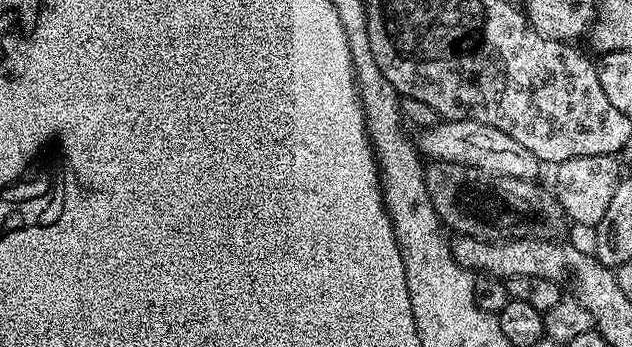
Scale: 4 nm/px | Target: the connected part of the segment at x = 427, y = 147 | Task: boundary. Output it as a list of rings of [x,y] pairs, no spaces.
[[[440,120],[435,126],[419,131],[420,139],[414,145],[425,159],[433,162],[449,162],[450,164],[466,164],[478,168],[494,176],[510,176],[511,178],[535,179],[536,173],[542,170],[542,163],[534,152],[530,152],[518,140],[506,136],[498,128],[490,128],[490,124],[478,124],[474,120]]]

